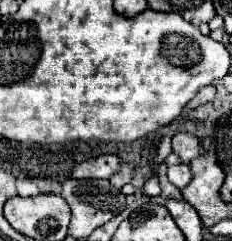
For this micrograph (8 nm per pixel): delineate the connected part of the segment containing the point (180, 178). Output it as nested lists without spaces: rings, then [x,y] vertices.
[[[176,164],[176,166],[170,166],[170,168],[168,168],[168,180],[170,180],[176,188],[182,190],[182,188],[192,180],[190,166],[188,166],[188,164]]]

